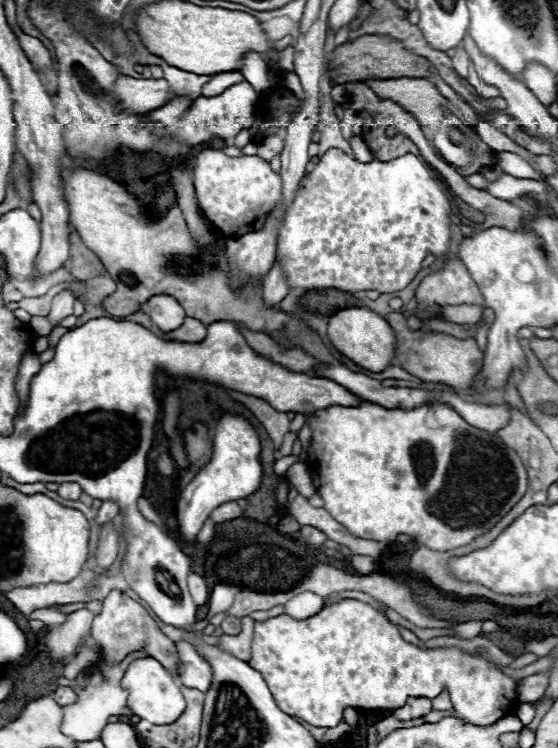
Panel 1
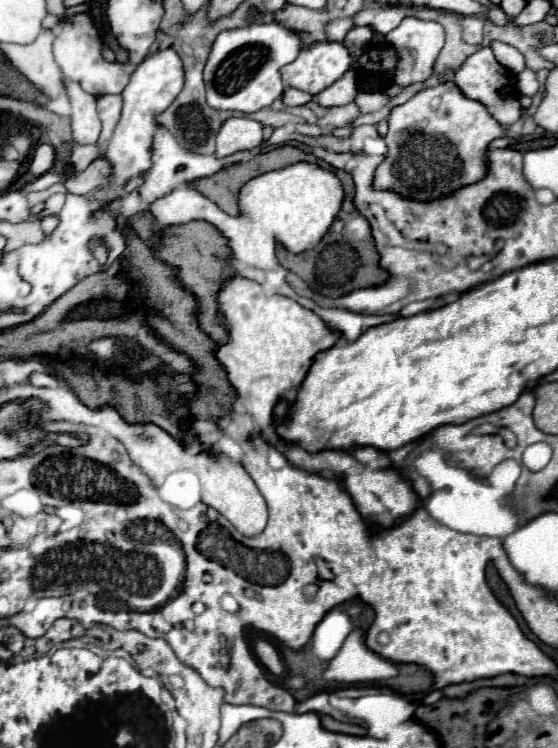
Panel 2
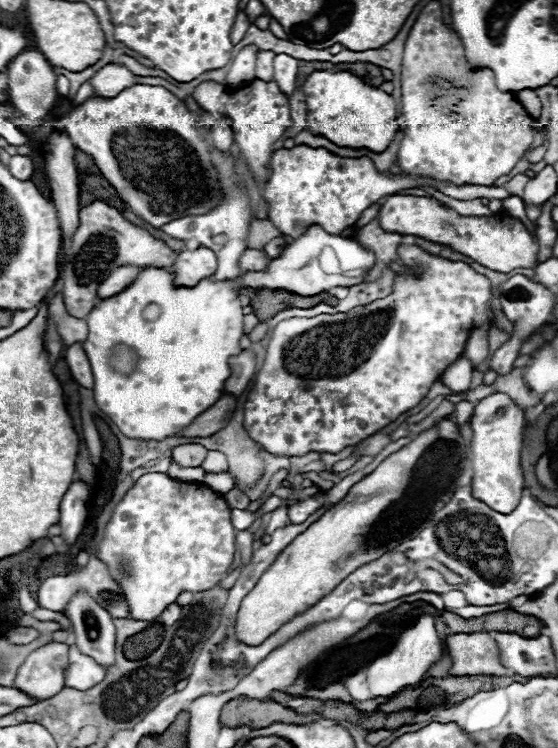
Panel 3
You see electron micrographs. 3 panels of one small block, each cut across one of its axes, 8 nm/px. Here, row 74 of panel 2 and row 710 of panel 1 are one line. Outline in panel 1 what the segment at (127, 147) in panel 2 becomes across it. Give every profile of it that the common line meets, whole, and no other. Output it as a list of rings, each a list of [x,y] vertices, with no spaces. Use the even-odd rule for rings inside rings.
[[[136,658],[130,662],[122,678],[122,688],[128,690],[128,708],[132,710],[132,714],[148,720],[150,724],[172,724],[186,708],[186,702],[172,672],[150,658]]]

